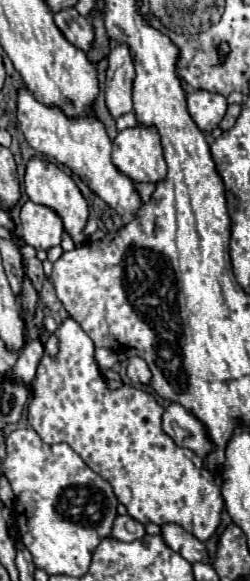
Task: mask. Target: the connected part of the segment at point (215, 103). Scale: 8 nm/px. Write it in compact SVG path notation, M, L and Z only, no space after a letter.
M195 91L187 95L187 107L197 123L197 127L203 133L209 133L219 127L225 111L227 111L227 101L223 95L209 93L209 91Z

